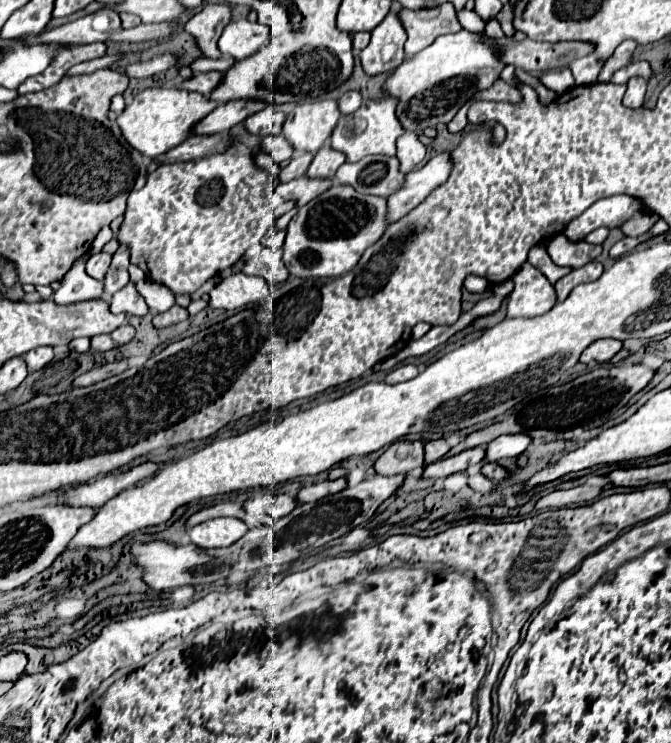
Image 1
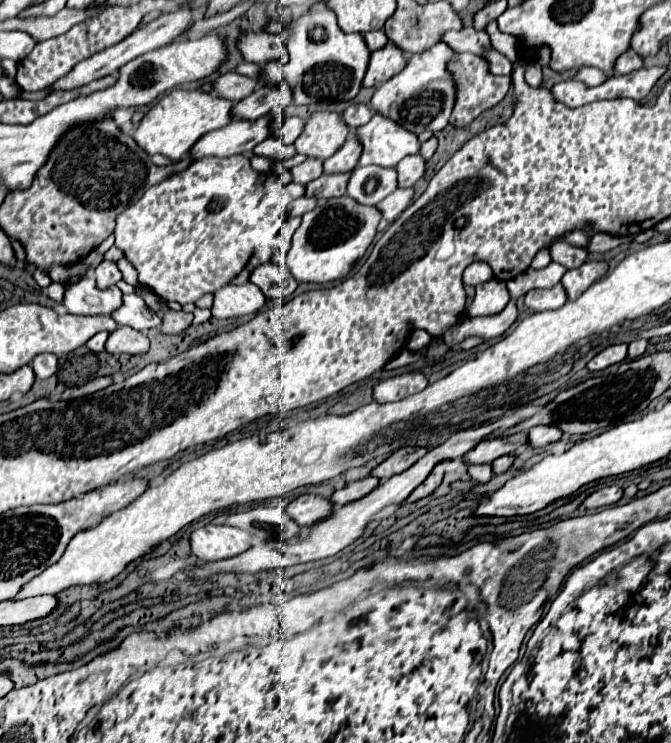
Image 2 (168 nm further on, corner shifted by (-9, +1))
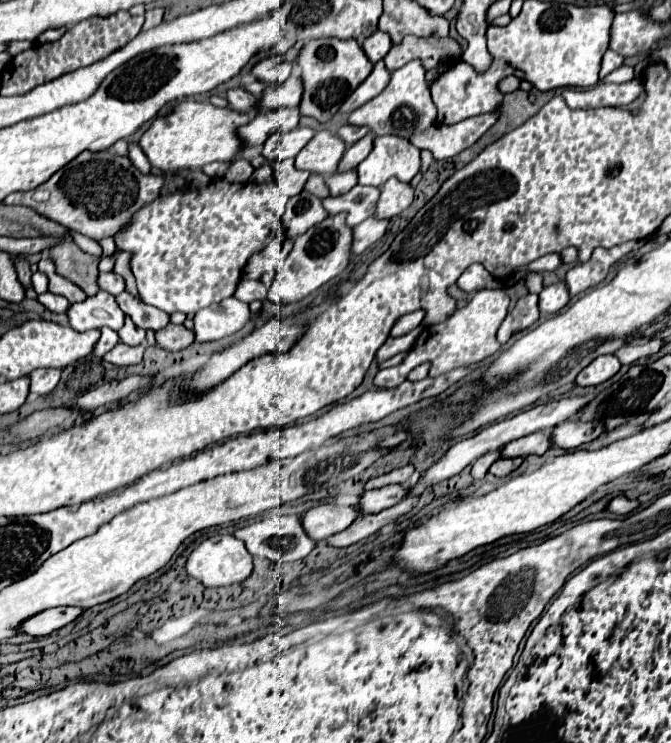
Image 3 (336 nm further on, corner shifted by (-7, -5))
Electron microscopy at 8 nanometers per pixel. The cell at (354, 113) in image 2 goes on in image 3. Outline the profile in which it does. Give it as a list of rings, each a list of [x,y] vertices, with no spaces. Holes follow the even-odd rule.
[[[343,125],[339,129],[339,137],[345,141],[347,147],[351,147],[353,143],[357,143],[361,137],[365,137],[369,133],[367,127],[353,127],[353,125]]]

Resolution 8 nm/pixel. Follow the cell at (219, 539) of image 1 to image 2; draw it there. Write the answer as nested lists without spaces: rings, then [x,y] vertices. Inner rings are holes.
[[[205,525],[191,533],[191,549],[201,561],[217,561],[243,553],[251,547],[251,535],[239,527]]]

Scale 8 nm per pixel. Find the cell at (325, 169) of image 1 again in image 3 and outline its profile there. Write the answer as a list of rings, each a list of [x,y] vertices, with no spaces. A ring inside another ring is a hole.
[[[367,133],[361,141],[357,141],[355,145],[351,145],[351,147],[345,151],[345,155],[343,155],[341,163],[339,163],[339,171],[357,169],[357,165],[371,153],[371,149],[373,149],[373,139],[375,139],[375,135],[373,135],[373,133]]]

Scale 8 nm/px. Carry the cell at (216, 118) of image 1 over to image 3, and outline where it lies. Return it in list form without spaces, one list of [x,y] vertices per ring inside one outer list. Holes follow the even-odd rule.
[[[293,69],[289,79],[285,83],[271,83],[267,85],[259,109],[279,109],[279,107],[297,107],[301,103],[303,95],[303,83],[301,83],[301,71]]]

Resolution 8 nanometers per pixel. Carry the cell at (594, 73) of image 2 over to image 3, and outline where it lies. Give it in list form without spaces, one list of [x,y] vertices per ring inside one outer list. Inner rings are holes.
[[[619,67],[615,69],[609,77],[605,77],[601,83],[625,83],[625,81],[631,81],[635,79],[635,69],[633,67]]]

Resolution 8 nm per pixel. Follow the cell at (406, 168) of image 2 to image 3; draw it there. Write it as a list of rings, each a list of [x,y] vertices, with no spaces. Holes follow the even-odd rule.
[[[389,179],[381,187],[381,195],[377,201],[377,219],[391,219],[399,215],[403,209],[407,209],[413,201],[413,189],[409,183],[397,183],[397,179]]]

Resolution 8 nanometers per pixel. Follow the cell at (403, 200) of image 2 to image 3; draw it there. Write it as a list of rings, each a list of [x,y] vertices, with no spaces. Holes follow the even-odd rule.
[[[365,219],[365,223],[359,223],[353,227],[353,243],[351,243],[351,255],[361,255],[371,243],[383,237],[387,229],[387,219]]]

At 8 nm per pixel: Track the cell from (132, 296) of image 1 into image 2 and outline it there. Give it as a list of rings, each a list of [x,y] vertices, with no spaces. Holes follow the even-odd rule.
[[[137,293],[123,295],[123,305],[119,309],[115,309],[113,319],[119,325],[127,325],[127,327],[141,329],[141,331],[161,325],[161,317],[155,311],[151,311]]]

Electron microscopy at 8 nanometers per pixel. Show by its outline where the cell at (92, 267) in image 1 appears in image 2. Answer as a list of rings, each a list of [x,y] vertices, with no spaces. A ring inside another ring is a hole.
[[[105,259],[95,267],[93,275],[95,275],[97,285],[99,285],[101,289],[111,287],[111,285],[115,285],[115,283],[121,279],[121,271],[117,269],[117,263],[113,263],[113,261],[105,261]]]

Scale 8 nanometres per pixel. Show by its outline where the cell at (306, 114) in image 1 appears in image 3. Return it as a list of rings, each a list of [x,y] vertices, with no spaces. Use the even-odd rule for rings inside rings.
[[[319,131],[295,157],[295,167],[305,169],[309,173],[333,175],[337,173],[337,165],[343,157],[343,151],[345,143],[337,135],[329,131]]]

